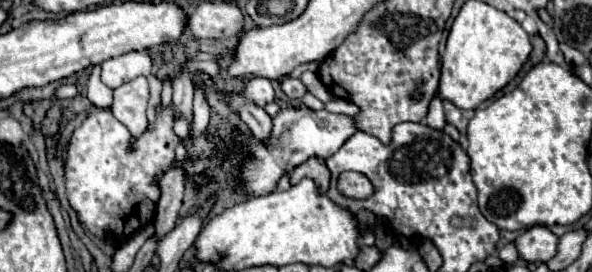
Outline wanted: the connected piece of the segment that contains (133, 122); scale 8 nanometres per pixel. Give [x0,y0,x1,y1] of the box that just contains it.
[110,77,148,139]

